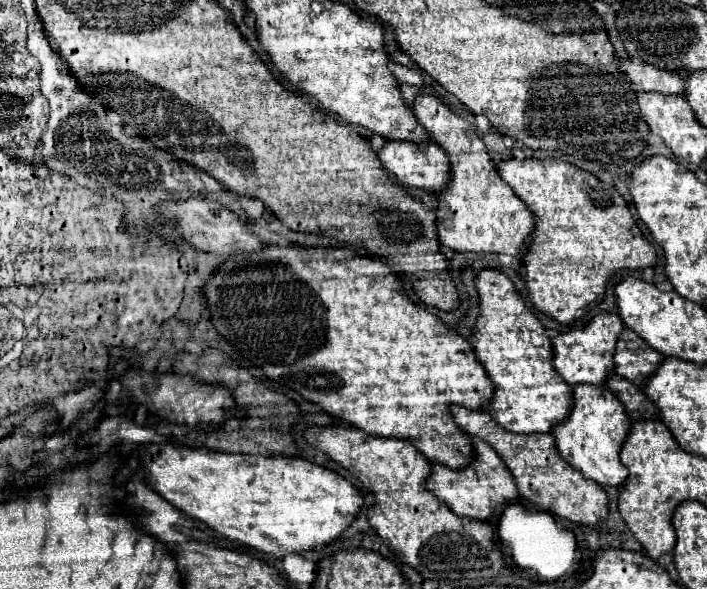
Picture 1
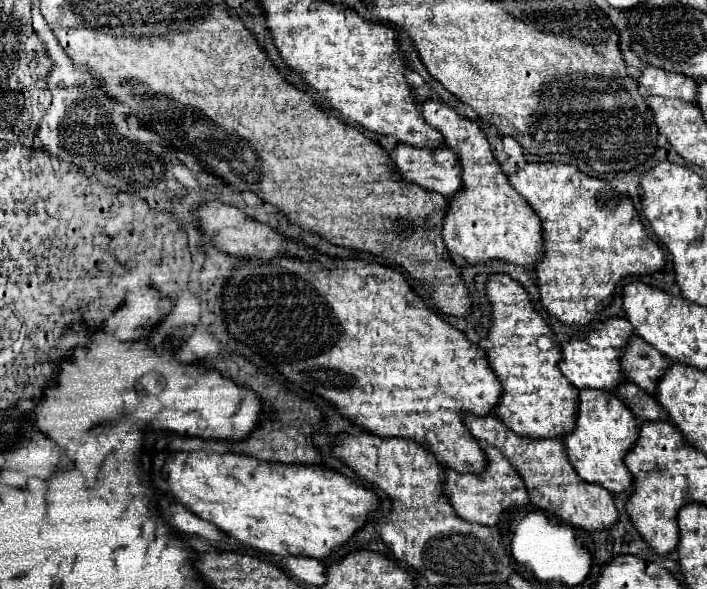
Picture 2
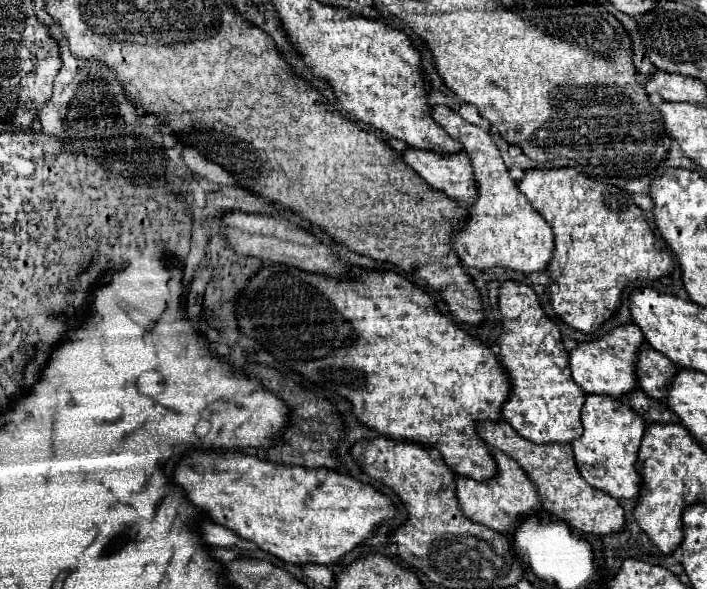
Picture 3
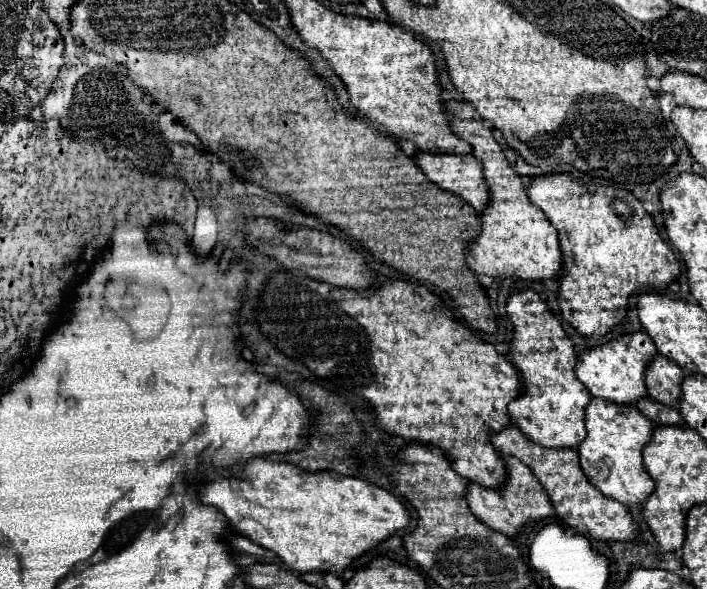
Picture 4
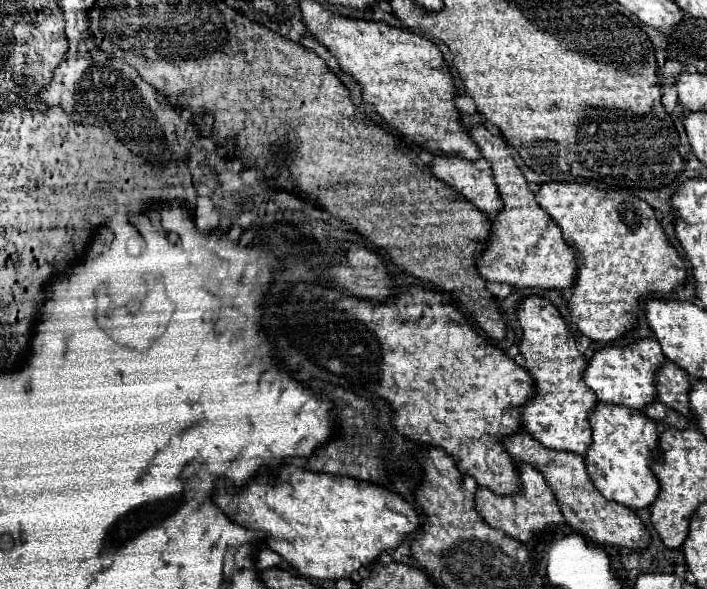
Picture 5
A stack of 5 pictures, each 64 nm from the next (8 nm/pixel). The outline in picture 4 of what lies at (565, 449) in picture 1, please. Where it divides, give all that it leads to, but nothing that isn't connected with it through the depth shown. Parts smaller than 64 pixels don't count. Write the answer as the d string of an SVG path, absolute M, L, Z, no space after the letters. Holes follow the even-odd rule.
M592 398L586 406L586 438L578 446L580 468L604 496L614 498L622 504L642 504L654 490L654 482L642 464L642 448L652 436L654 424L638 414L636 406L622 406L616 402L606 402L602 398Z

